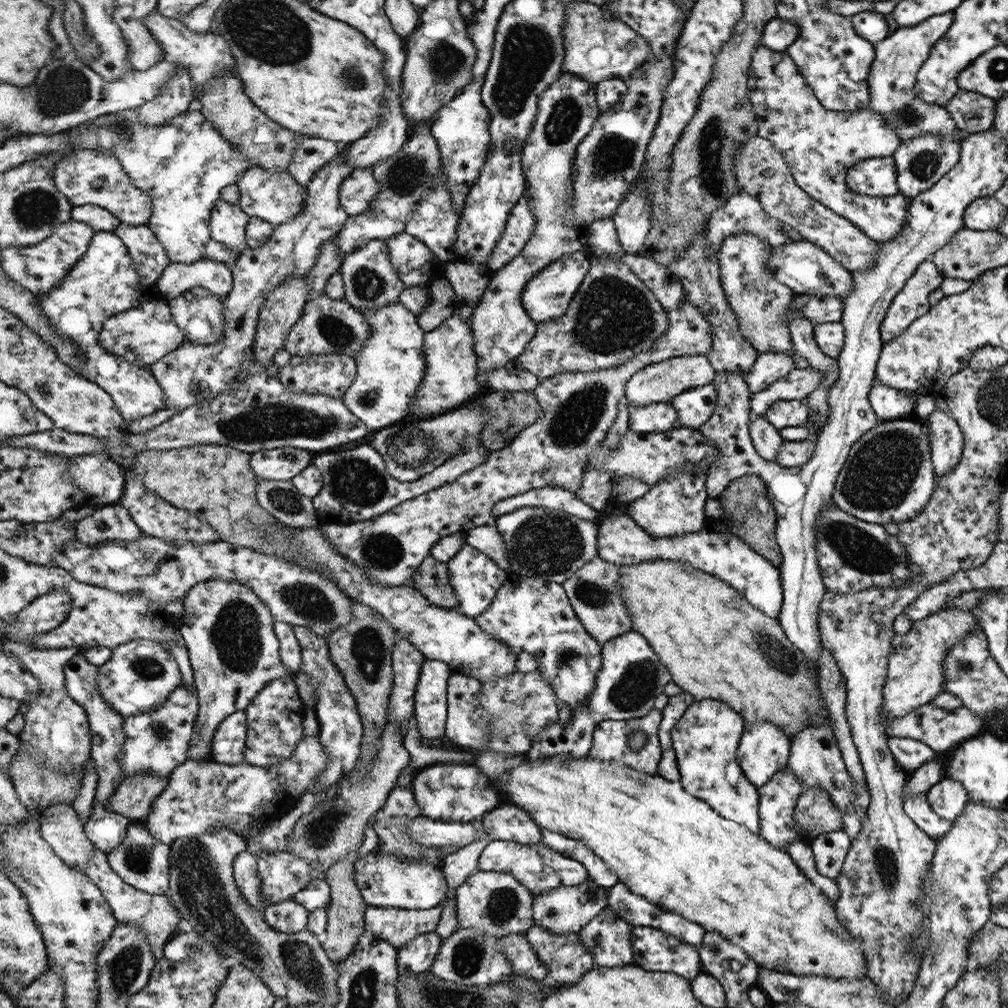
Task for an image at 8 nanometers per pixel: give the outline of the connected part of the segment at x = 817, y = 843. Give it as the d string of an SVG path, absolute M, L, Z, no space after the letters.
M843 830L823 832L808 845L813 850L817 872L835 879L842 872L842 864L851 848L851 838Z

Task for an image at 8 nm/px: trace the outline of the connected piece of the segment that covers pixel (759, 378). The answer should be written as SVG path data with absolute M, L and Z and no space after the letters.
M783 352L762 353L757 357L756 364L745 375L745 382L749 386L750 395L768 390L776 381L788 376L795 367L797 356Z

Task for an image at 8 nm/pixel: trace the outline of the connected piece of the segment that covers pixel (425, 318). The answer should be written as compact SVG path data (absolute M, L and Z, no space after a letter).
M440 275L430 281L430 291L431 291L431 303L428 308L422 312L422 314L417 315L418 321L421 325L421 329L425 332L434 330L438 328L444 320L446 320L450 315L454 314L459 310L458 299L455 296L455 292L451 287L451 283L446 276Z

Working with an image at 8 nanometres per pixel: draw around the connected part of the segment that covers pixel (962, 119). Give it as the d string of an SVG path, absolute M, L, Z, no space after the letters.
M960 89L945 110L949 111L957 128L970 135L992 128L996 100Z

